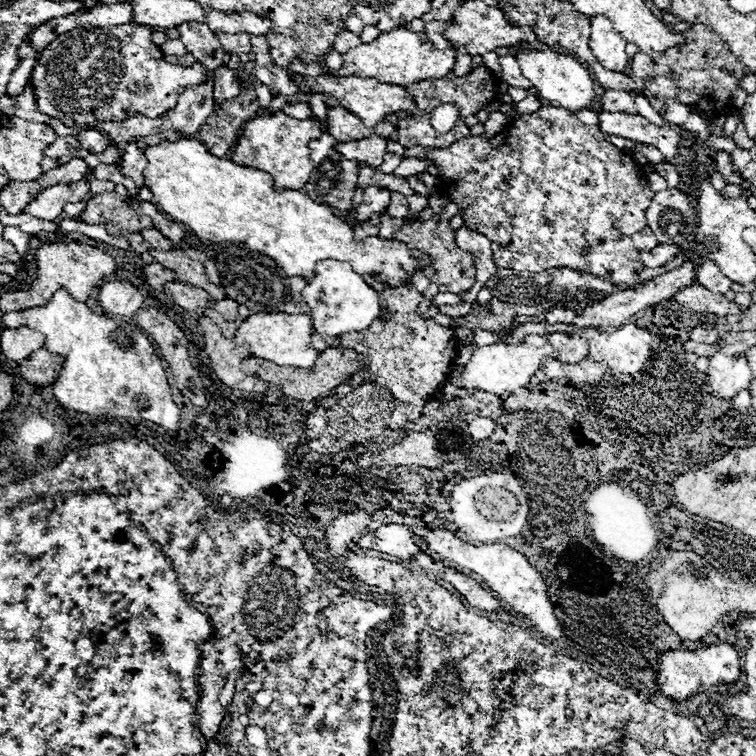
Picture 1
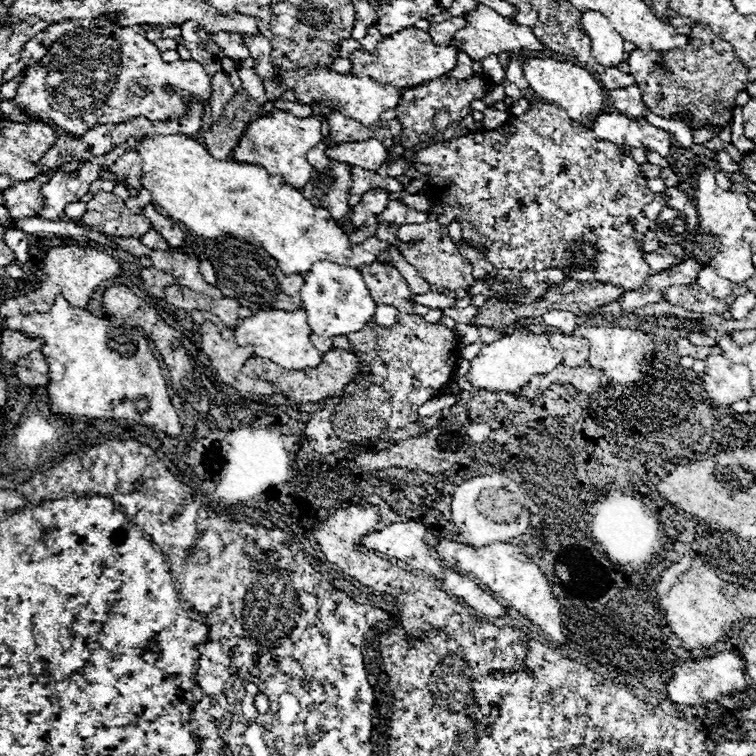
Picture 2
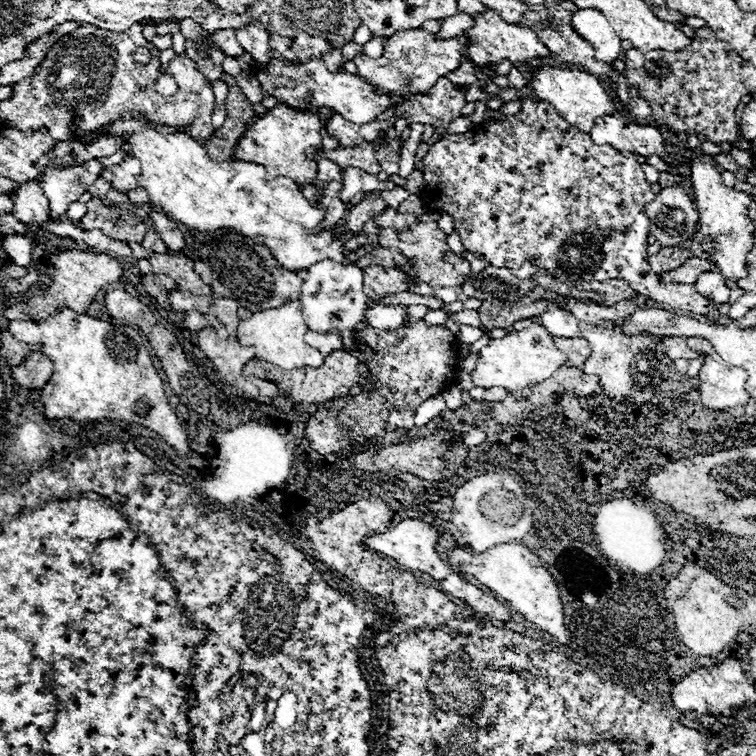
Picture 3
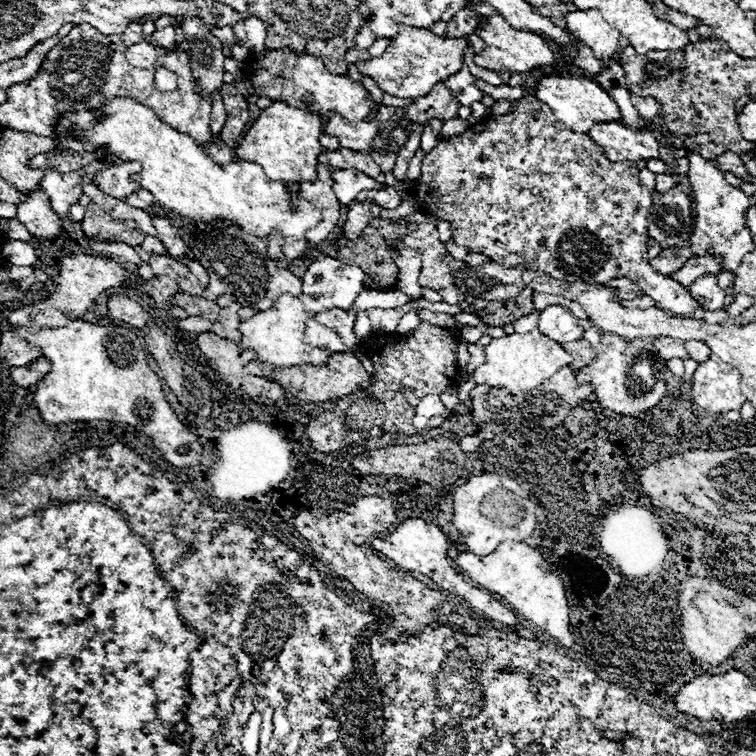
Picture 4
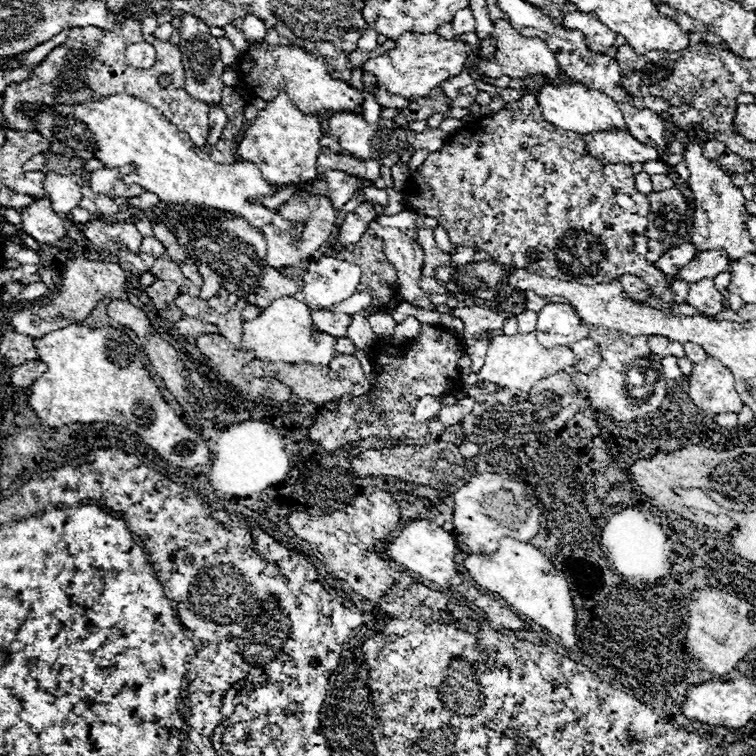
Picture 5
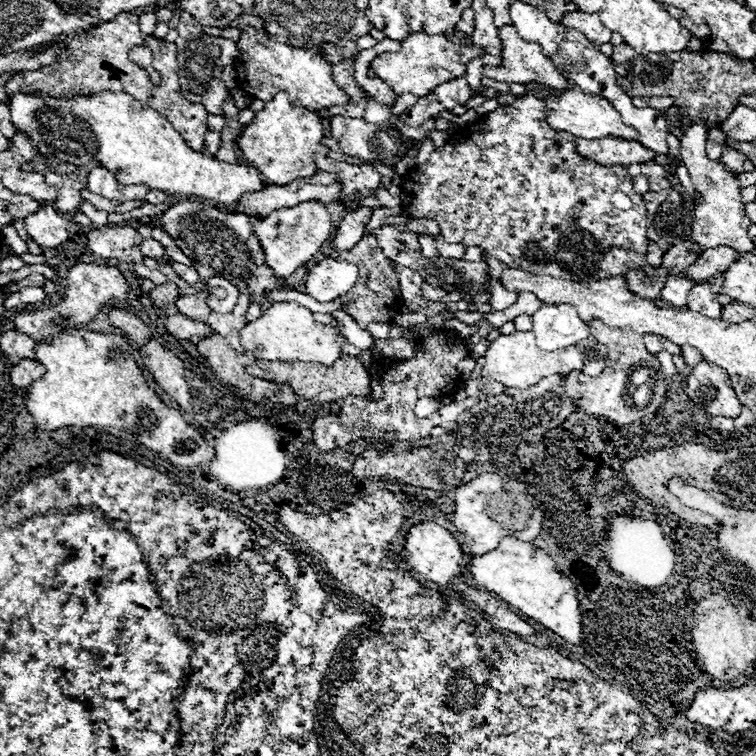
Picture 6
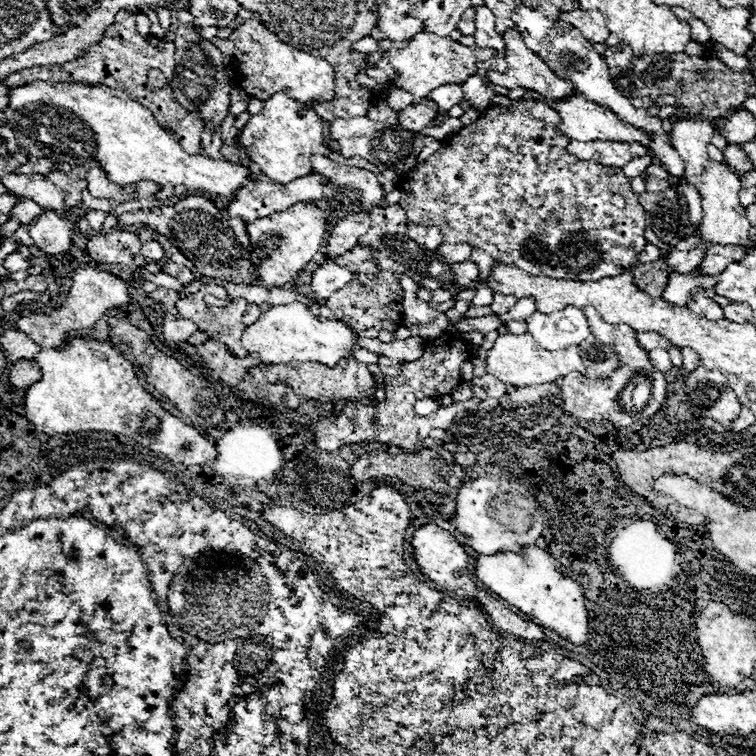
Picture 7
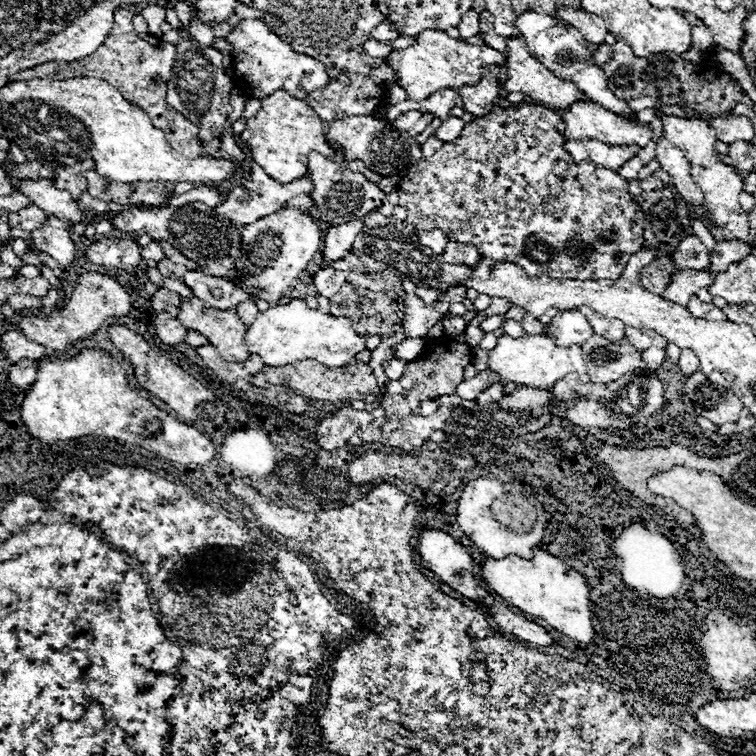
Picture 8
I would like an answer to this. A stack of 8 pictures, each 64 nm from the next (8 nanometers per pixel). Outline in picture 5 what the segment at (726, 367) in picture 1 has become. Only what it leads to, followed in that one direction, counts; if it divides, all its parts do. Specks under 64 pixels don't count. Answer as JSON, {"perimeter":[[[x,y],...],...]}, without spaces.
{"perimeter":[[[706,358],[704,362],[696,364],[688,384],[692,402],[708,414],[738,414],[744,406],[734,386],[734,374],[716,358]]]}

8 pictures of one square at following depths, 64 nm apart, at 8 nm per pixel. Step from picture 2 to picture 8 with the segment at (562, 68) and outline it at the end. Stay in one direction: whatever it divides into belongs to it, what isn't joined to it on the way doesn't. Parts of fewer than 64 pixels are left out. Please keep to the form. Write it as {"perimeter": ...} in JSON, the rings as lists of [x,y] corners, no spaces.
{"perimeter":[[[574,102],[572,106],[568,106],[566,110],[562,110],[562,120],[566,124],[564,128],[564,136],[570,138],[570,140],[592,140],[592,138],[598,138],[602,140],[604,144],[612,144],[612,146],[640,146],[644,148],[648,142],[654,140],[654,132],[648,128],[648,126],[642,126],[638,122],[632,122],[632,120],[626,120],[602,106],[596,106],[594,102]]]}

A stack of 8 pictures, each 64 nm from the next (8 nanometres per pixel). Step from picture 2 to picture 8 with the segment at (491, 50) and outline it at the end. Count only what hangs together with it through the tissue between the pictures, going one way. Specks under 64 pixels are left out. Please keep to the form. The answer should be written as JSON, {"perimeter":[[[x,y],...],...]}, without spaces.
{"perimeter":[[[510,36],[506,40],[508,44],[508,52],[506,52],[506,66],[508,66],[508,78],[504,82],[500,82],[500,86],[508,92],[522,92],[526,96],[530,96],[536,104],[548,106],[552,110],[564,110],[568,108],[572,102],[578,100],[586,100],[586,96],[576,88],[576,84],[568,82],[568,80],[560,80],[552,74],[552,70],[548,70],[542,62],[538,62],[526,48],[524,38],[514,38]]]}

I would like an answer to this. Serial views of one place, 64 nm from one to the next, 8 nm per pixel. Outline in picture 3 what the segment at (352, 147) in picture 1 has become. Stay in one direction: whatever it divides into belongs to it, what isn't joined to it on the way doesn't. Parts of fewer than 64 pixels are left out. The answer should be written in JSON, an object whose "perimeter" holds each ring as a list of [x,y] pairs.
{"perimeter":[[[366,142],[364,146],[354,146],[354,148],[342,148],[338,146],[336,150],[322,150],[322,156],[336,162],[338,166],[356,166],[368,174],[378,174],[382,168],[378,160],[374,158],[374,144]]]}

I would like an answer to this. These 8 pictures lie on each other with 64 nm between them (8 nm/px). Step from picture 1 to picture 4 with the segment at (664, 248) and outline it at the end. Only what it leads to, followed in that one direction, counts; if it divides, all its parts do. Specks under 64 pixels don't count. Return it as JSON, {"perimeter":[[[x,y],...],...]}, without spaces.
{"perimeter":[[[688,246],[668,248],[668,250],[662,250],[656,258],[652,258],[650,266],[660,274],[672,274],[672,272],[680,270],[684,266],[684,262],[688,262],[692,256],[694,254],[692,254],[692,250]]]}

